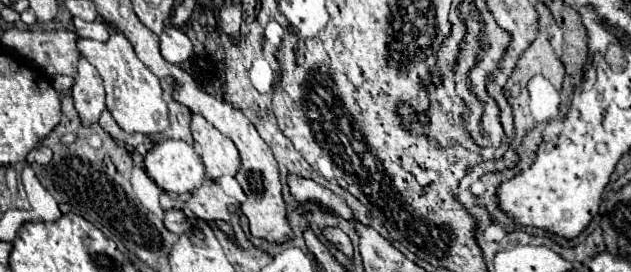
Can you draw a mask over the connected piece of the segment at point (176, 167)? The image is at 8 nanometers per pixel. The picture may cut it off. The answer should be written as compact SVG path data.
M166 139L162 143L156 143L148 151L144 163L150 179L160 189L174 195L192 193L206 179L200 155L186 141Z

